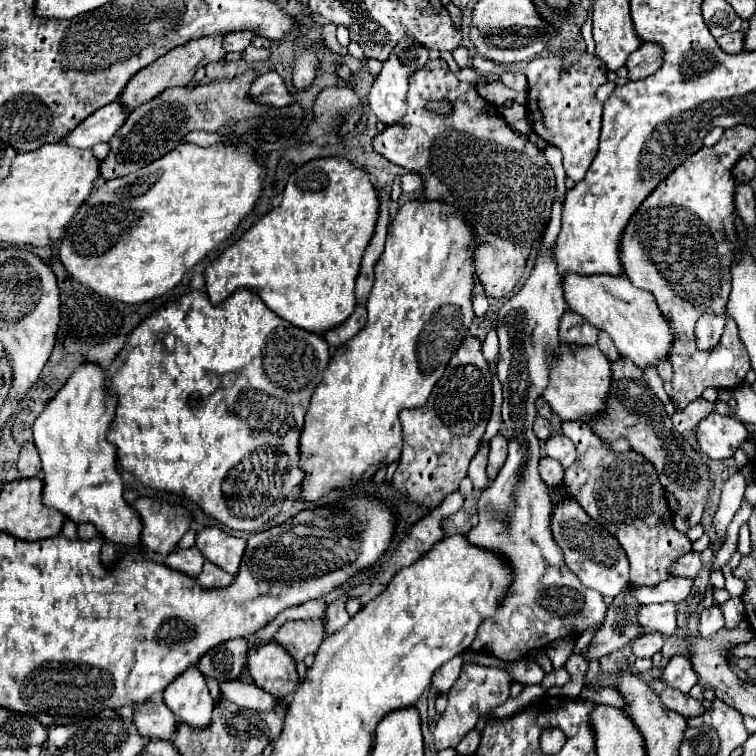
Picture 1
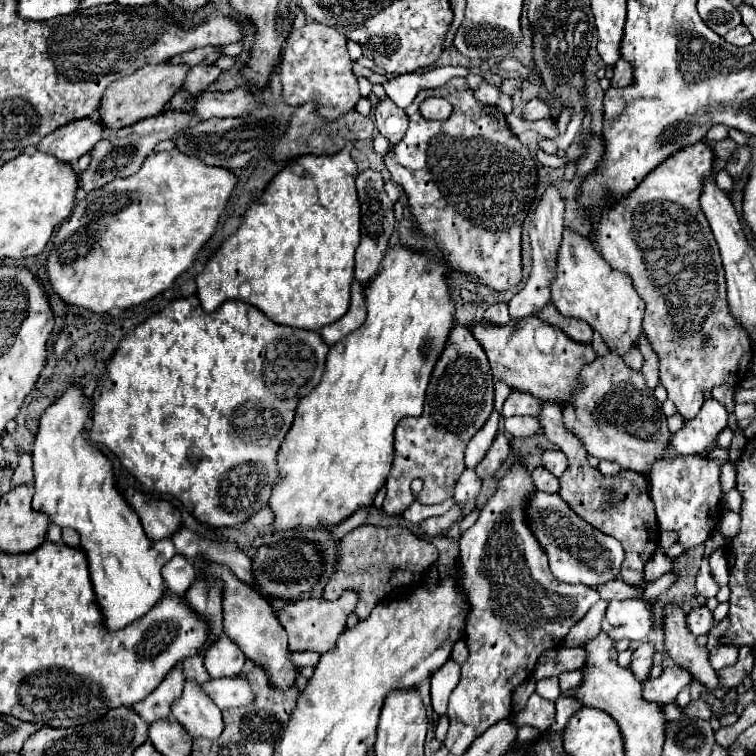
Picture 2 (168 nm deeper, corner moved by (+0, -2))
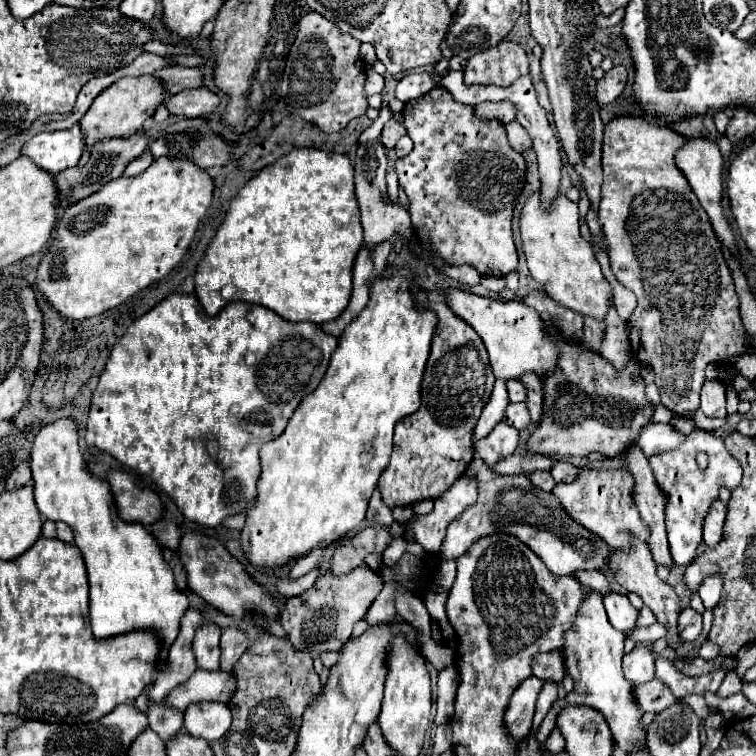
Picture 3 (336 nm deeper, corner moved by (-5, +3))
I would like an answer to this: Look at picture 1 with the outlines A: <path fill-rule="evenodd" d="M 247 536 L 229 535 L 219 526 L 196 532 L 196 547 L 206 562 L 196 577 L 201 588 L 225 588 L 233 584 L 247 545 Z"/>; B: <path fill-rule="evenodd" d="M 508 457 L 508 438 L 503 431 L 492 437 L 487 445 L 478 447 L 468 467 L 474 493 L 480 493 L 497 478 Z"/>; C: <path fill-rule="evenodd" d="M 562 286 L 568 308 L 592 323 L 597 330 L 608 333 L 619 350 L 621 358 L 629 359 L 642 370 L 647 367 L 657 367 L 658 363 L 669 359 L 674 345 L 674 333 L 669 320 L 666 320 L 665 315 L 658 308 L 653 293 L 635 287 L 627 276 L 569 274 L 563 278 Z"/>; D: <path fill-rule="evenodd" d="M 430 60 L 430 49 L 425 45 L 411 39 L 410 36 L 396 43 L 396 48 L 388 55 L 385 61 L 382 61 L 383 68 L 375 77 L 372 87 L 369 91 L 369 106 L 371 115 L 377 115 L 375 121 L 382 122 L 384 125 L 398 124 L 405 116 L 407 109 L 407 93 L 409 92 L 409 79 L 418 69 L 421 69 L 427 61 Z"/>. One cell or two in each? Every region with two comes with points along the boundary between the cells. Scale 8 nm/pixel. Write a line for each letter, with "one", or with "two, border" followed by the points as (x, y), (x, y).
A: two, border (206, 561), (209, 560), (217, 564), (233, 576)
B: two, border (487, 445), (488, 453), (485, 471), (490, 481)
C: one
D: one

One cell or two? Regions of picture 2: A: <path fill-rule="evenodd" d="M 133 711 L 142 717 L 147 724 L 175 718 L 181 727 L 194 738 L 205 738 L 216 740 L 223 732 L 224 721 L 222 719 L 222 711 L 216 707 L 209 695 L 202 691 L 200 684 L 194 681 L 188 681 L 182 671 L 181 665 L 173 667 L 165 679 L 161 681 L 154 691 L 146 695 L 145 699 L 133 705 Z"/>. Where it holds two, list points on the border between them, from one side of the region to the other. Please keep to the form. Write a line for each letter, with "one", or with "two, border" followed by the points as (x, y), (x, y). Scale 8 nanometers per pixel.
A: two, border (186, 680), (180, 696), (171, 706), (172, 717)

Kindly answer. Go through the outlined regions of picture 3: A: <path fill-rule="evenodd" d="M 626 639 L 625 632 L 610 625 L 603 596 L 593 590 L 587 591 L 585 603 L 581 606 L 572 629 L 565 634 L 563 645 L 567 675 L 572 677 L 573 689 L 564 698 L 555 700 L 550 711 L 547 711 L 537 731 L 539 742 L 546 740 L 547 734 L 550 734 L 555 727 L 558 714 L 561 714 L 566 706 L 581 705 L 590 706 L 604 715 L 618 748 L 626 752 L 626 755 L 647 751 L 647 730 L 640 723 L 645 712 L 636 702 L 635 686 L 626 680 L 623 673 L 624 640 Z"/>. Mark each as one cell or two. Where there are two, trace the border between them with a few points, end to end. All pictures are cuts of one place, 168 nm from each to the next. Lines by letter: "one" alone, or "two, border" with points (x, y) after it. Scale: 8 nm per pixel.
A: one

